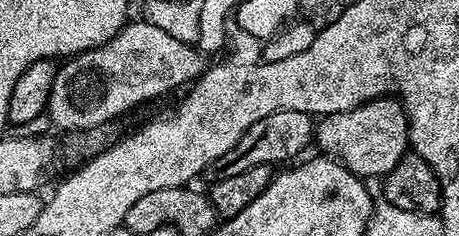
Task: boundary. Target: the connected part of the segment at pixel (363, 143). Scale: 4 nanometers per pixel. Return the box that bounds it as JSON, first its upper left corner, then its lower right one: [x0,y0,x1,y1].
[314,97,409,180]

